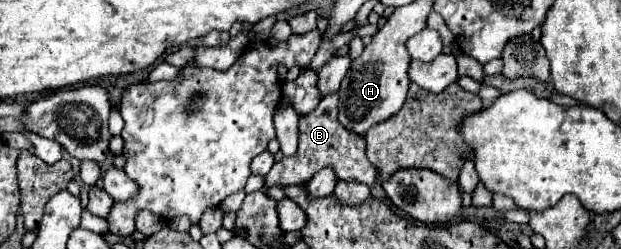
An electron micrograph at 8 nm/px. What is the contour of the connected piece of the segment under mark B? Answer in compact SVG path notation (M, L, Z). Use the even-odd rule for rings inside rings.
M331 94L325 96L319 102L319 112L311 112L307 116L301 116L299 120L299 148L297 154L291 158L283 158L281 162L275 162L271 172L265 176L265 190L275 188L275 186L289 186L289 184L303 184L311 180L319 170L323 168L333 168L339 180L345 182L363 182L367 186L375 184L377 168L369 164L365 156L365 138L361 136L351 136L339 120L337 120L337 110L339 110L339 96Z

